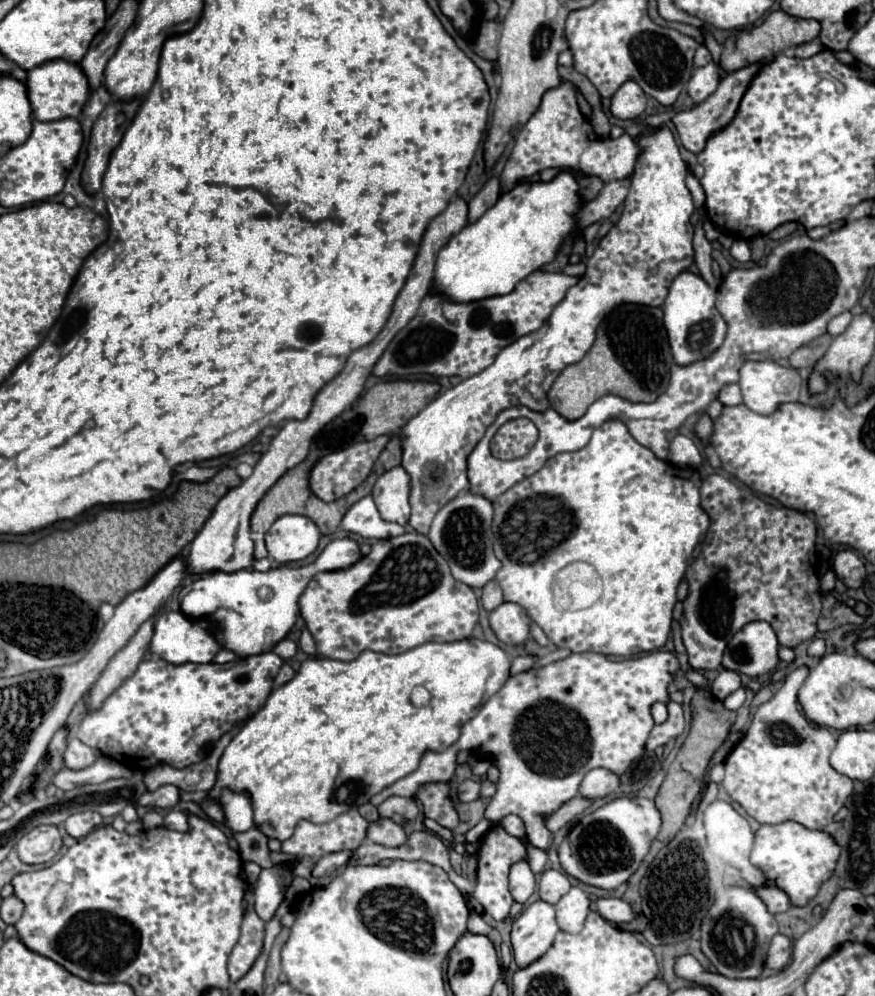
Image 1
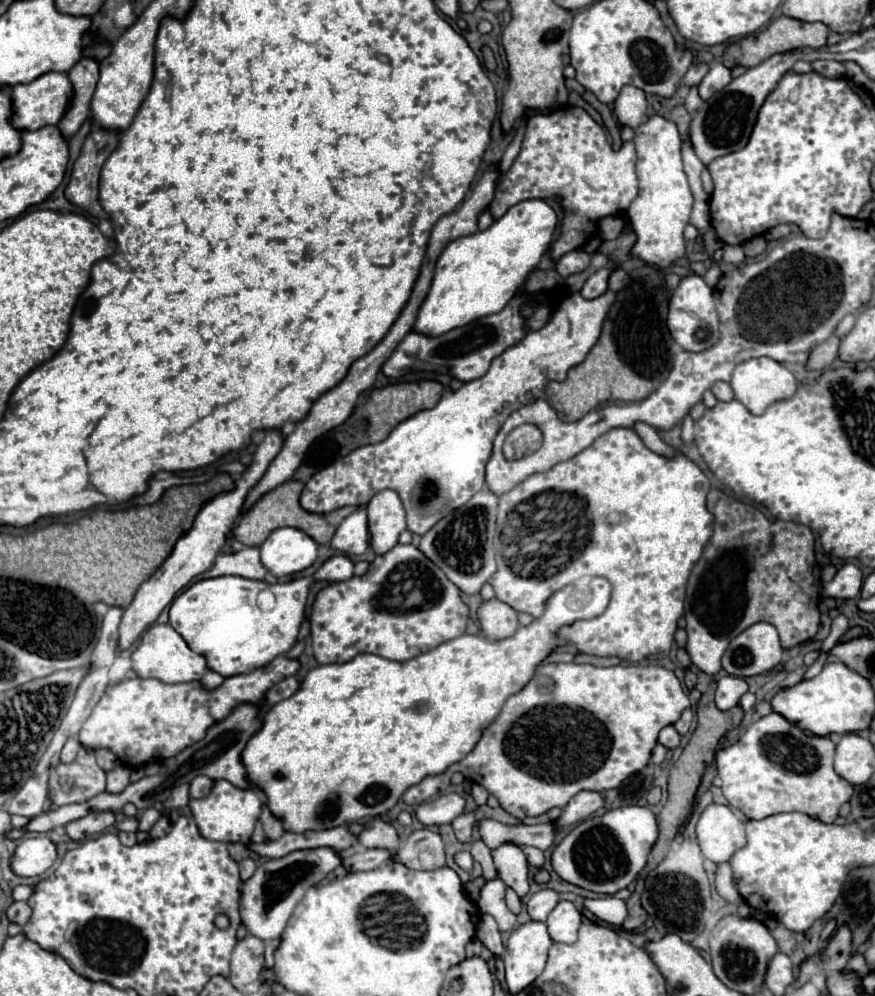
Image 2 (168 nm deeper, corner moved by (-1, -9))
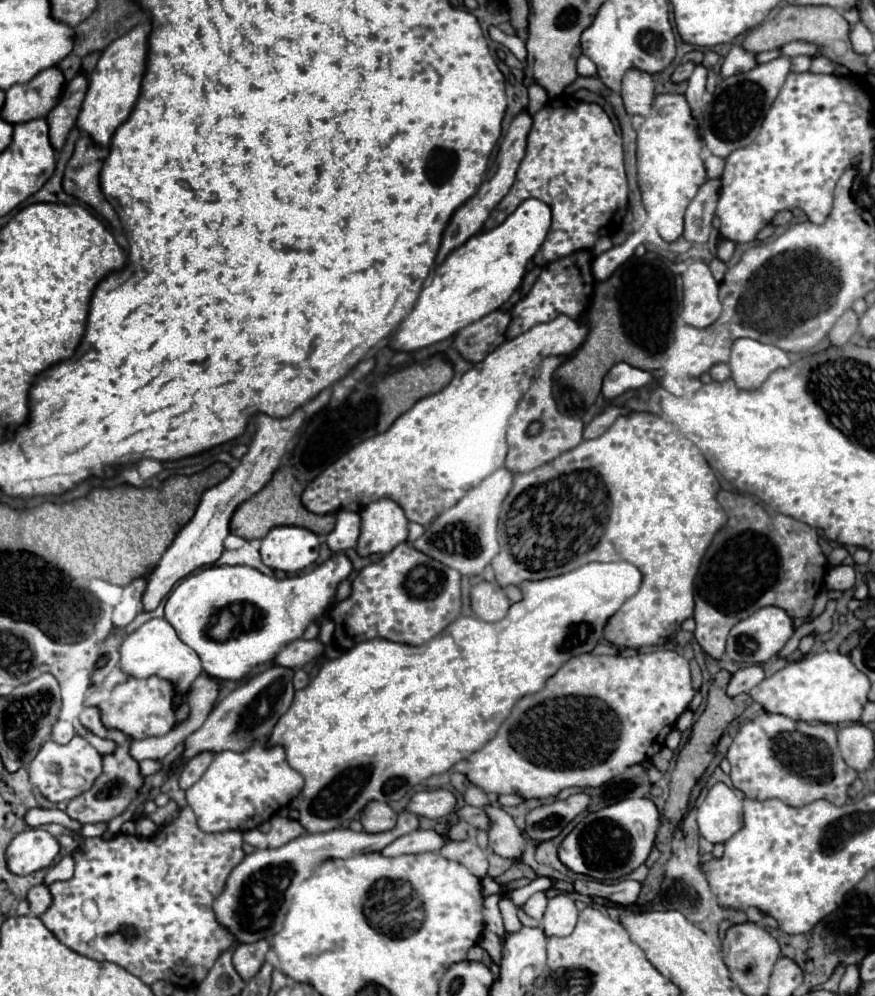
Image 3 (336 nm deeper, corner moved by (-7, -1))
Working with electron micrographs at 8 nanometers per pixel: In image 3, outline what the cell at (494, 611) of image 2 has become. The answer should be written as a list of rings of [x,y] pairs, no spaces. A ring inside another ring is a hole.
[[[480,582],[472,586],[470,598],[474,614],[486,622],[498,622],[500,618],[504,618],[504,614],[508,614],[512,606],[504,590],[494,582]]]

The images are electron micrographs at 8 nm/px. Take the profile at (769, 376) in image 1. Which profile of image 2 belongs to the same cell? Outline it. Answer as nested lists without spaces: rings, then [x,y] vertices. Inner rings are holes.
[[[762,356],[740,362],[732,372],[730,386],[738,402],[752,414],[762,414],[770,402],[794,396],[796,378],[780,362]]]

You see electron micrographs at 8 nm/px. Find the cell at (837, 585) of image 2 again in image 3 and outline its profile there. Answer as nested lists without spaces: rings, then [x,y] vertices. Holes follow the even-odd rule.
[[[840,564],[840,566],[834,566],[826,578],[824,578],[824,584],[828,590],[850,590],[856,582],[856,570],[854,566],[846,566],[846,564]]]

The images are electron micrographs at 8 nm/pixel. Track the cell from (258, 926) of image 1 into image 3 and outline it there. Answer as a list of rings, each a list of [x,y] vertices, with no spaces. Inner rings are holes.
[[[266,940],[252,942],[252,944],[238,944],[236,950],[234,950],[234,956],[232,956],[236,972],[244,980],[254,978],[258,974],[258,970],[262,968],[262,964],[264,964],[268,948],[270,948],[270,944]]]

